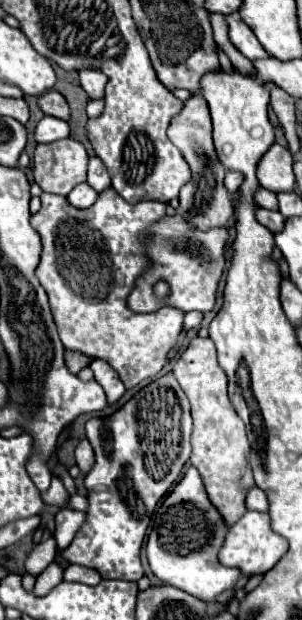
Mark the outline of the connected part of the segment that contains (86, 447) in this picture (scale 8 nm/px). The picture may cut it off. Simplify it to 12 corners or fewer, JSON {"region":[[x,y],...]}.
{"region":[[79,441],[75,449],[77,465],[83,473],[95,463],[91,443]]}

